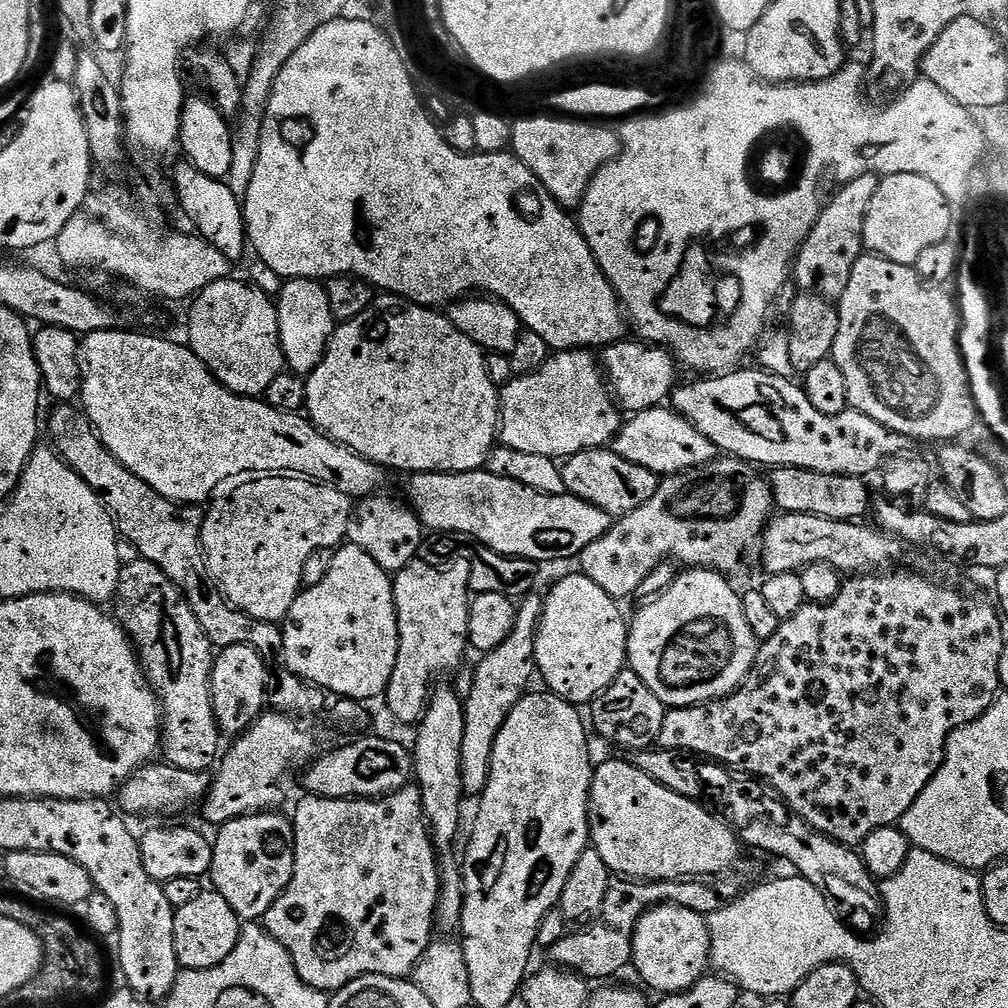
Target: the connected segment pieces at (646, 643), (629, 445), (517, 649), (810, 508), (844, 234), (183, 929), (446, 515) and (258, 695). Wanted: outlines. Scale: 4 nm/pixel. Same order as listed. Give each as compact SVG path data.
M689 567L687 570L681 571L677 575L676 580L668 588L664 589L660 595L641 603L639 605L641 608L637 610L636 617L631 617L628 630L627 667L634 674L638 674L638 678L642 678L642 682L646 682L646 686L650 686L650 690L654 690L654 694L663 702L665 709L689 708L695 704L705 704L711 700L721 700L737 692L743 686L744 681L748 679L750 670L756 661L758 641L754 638L754 630L750 630L750 625L746 623L746 614L742 614L741 593L739 591L735 592L728 585L728 580L729 577L727 575L714 572L711 568Z
M657 406L625 419L616 433L614 450L626 458L626 462L634 462L634 466L646 466L646 470L661 478L708 464L718 456L714 442L710 442L706 434L702 434L687 418L679 416L668 406Z
M529 594L519 601L514 618L514 630L510 630L510 638L502 642L492 652L485 652L479 657L480 665L472 676L472 685L468 688L468 696L463 697L466 714L466 735L462 737L462 786L469 797L479 797L490 778L490 758L494 754L494 738L498 738L498 730L502 730L502 722L510 718L510 710L518 706L518 702L529 691L532 676L537 675L536 631L540 625L540 615L544 609L543 599L536 594Z
M773 468L770 483L772 499L781 513L810 514L825 516L831 520L856 522L864 518L867 512L869 515L874 504L874 496L868 493L868 488L864 485L867 483L858 476L835 476L805 468Z
M875 174L859 176L847 181L844 188L832 201L825 203L820 210L820 217L814 222L810 234L800 243L794 261L794 284L808 294L815 294L823 300L839 301L846 290L846 282L850 282L850 270L854 270L854 262L865 251L864 219L870 206L870 198L878 190L881 177Z
M201 890L198 898L176 909L174 918L174 950L181 969L206 970L230 958L230 950L238 946L242 922L230 910L226 898L214 890Z
M487 470L479 472L417 472L408 484L407 503L425 529L433 533L449 532L473 536L477 545L504 556L517 556L519 560L568 560L579 557L590 542L598 542L602 534L612 529L614 518L606 510L598 510L590 502L577 496L550 496L517 480L499 476Z
M235 644L221 649L215 657L211 676L212 710L223 735L240 735L257 717L263 715L267 703L269 671L261 655L248 644Z

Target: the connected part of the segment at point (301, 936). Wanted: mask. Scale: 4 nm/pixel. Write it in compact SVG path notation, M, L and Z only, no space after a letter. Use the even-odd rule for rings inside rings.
M409 786L375 800L335 800L334 798L311 794L304 794L301 797L301 800L296 804L296 816L291 817L292 829L294 830L294 842L292 843L294 874L290 878L286 890L277 898L274 906L270 906L268 913L264 915L263 928L275 940L282 942L282 946L286 946L302 982L306 982L311 988L317 988L319 992L335 994L359 976L411 977L416 964L423 956L423 952L434 940L436 903L440 893L440 862L436 845L432 843L432 834L428 822L424 818L420 789Z

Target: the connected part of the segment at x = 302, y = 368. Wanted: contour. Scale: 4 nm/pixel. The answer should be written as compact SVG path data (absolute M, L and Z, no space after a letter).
M285 280L275 301L280 345L284 351L287 371L307 378L318 366L318 362L322 362L332 333L338 327L338 322L330 310L330 298L326 298L326 290L321 281Z

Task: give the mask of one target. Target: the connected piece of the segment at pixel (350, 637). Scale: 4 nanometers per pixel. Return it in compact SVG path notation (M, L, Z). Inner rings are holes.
M350 542L335 549L334 562L330 562L326 578L322 578L318 586L304 588L282 621L283 667L336 698L369 702L375 696L383 697L388 691L390 674L394 674L394 662L398 662L400 649L392 582L393 577L384 572L366 550Z

